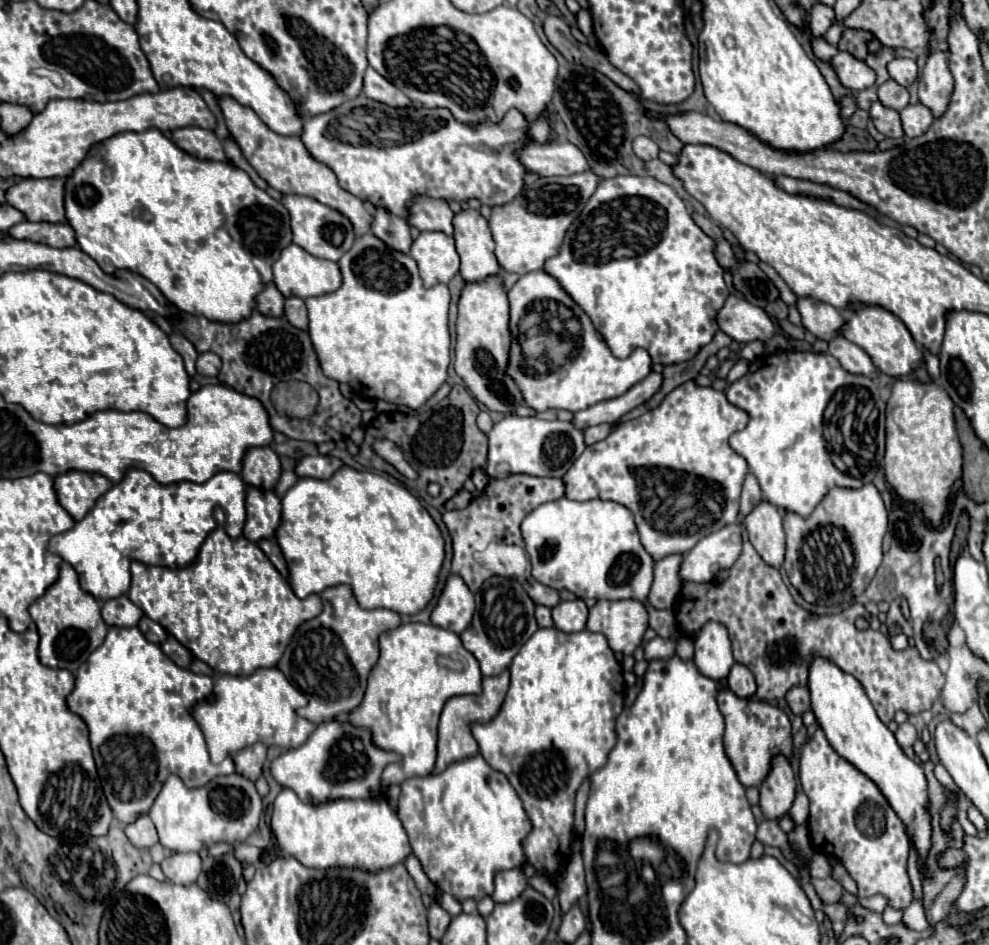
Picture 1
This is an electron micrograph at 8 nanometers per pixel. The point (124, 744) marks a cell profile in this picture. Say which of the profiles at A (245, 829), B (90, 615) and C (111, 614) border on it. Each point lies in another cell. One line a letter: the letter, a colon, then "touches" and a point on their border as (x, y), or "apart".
A: touches (185, 784)
B: touches (92, 651)
C: touches (122, 626)

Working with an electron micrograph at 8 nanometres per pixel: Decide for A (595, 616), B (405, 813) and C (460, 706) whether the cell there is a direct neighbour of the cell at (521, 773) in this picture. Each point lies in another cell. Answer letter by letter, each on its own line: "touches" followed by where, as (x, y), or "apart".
A: touches (604, 636)
B: touches (518, 796)
C: touches (496, 713)

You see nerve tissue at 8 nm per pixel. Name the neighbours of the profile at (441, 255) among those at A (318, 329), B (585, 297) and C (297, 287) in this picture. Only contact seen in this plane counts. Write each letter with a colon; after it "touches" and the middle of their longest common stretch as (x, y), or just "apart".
A: touches (420, 275)
B: apart
C: apart

